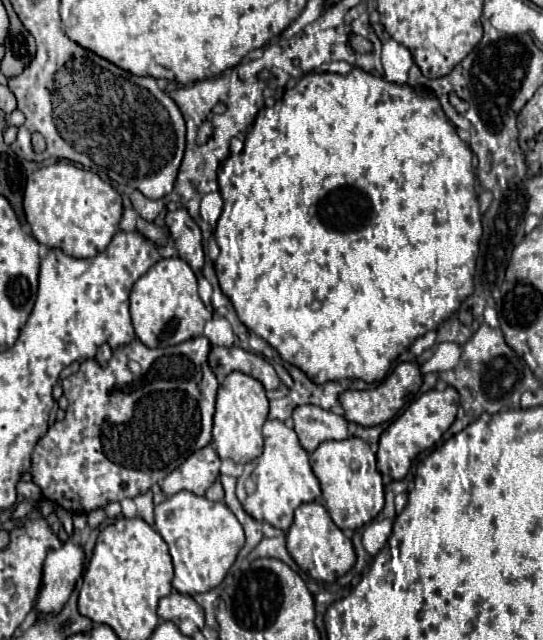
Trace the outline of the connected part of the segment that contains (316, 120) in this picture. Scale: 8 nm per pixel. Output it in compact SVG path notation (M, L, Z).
M352 68L348 74L306 74L304 78L300 78L296 84L294 84L294 90L286 92L282 96L282 100L278 100L274 106L270 108L262 108L256 116L256 122L252 124L252 130L246 134L244 138L244 148L240 154L230 154L218 168L218 184L220 184L220 194L224 198L224 208L222 208L222 214L216 222L216 228L214 228L214 236L216 236L216 242L218 242L218 248L220 248L220 254L216 258L216 276L218 276L218 282L220 282L220 288L222 292L230 298L240 322L254 334L258 334L260 338L264 338L272 348L278 350L278 354L298 366L302 372L306 372L306 376L310 376L310 380L314 380L314 384L324 384L324 382L330 382L330 380L342 380L342 378L360 378L364 382L378 382L378 380L384 380L392 362L410 348L410 344L418 338L418 336L424 336L428 330L436 330L444 320L448 320L462 304L462 300L466 296L472 294L474 290L474 264L476 264L476 256L478 256L478 242L480 242L480 236L482 236L482 222L480 222L480 204L478 204L478 194L476 194L476 176L474 176L474 170L472 170L472 150L468 148L466 142L462 142L456 134L456 128L452 126L452 122L446 118L446 114L442 112L442 106L438 102L438 98L430 92L424 92L424 90L416 90L416 88L410 88L408 84L392 84L388 82L386 78L382 76L374 76L374 74L368 74L360 68Z

